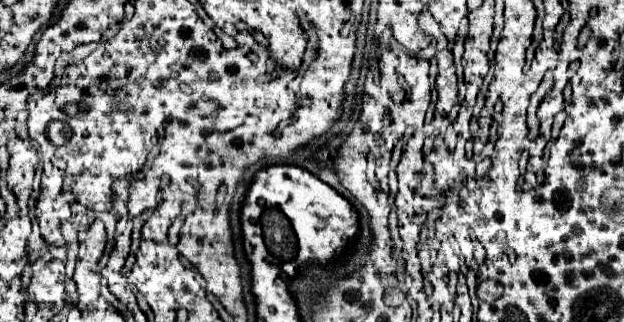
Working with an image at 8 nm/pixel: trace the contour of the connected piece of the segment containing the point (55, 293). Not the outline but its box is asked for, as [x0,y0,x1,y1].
[29,257,65,305]

